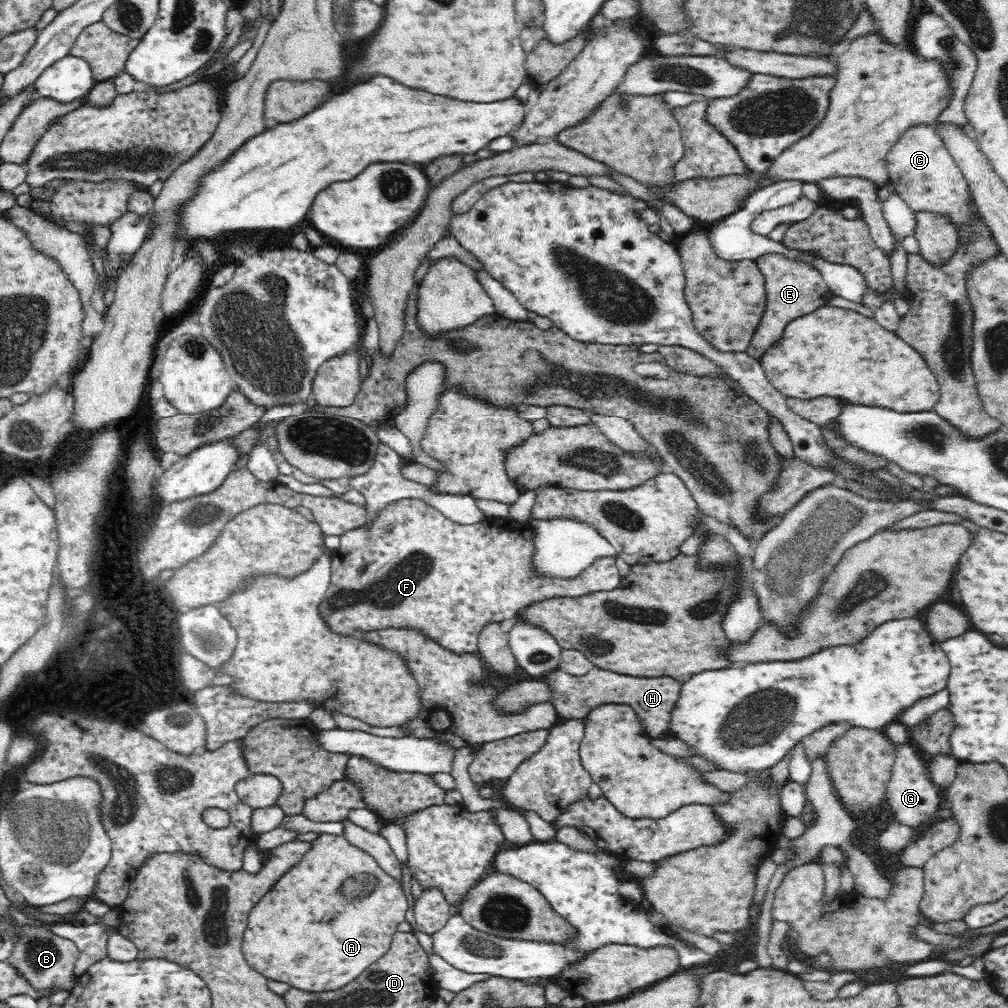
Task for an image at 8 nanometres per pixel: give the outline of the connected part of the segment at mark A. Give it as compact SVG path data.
M322 833L320 837L312 842L311 850L303 856L300 864L294 866L288 873L280 878L271 892L268 892L255 908L251 909L248 915L247 925L243 932L243 955L247 960L248 965L260 975L266 977L268 981L274 980L288 984L292 988L298 988L306 992L326 992L338 990L346 986L352 980L358 978L366 968L375 964L376 960L382 958L385 952L391 945L392 935L398 932L398 924L405 923L404 915L409 908L409 902L404 894L404 888L398 879L389 876L380 866L377 861L368 855L364 850L349 844L343 836L334 834Z

